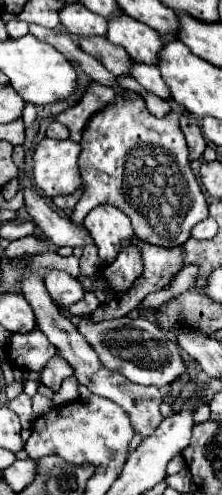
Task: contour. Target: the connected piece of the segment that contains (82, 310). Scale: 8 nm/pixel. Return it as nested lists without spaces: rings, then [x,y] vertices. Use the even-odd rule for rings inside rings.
[[[87,290],[84,298],[79,302],[72,304],[72,306],[66,306],[66,312],[70,316],[76,316],[80,318],[91,315],[99,306],[99,301],[93,291]]]

